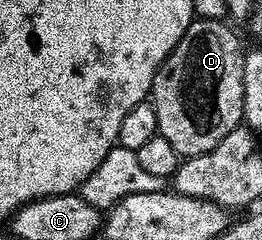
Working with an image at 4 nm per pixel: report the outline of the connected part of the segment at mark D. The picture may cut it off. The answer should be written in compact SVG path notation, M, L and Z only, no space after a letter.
M196 18L152 81L150 101L158 116L158 132L184 158L211 152L226 132L244 122L245 51L226 23L218 18Z

